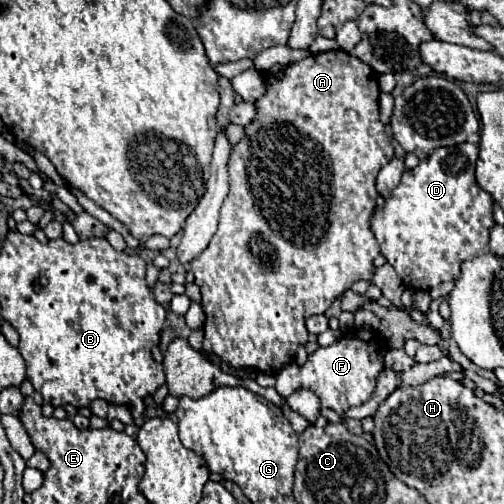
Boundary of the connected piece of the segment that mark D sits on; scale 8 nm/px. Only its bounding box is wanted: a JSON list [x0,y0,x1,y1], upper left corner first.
[370,142,494,290]

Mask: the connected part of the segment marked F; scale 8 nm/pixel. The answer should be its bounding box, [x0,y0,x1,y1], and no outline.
[274,328,386,414]

